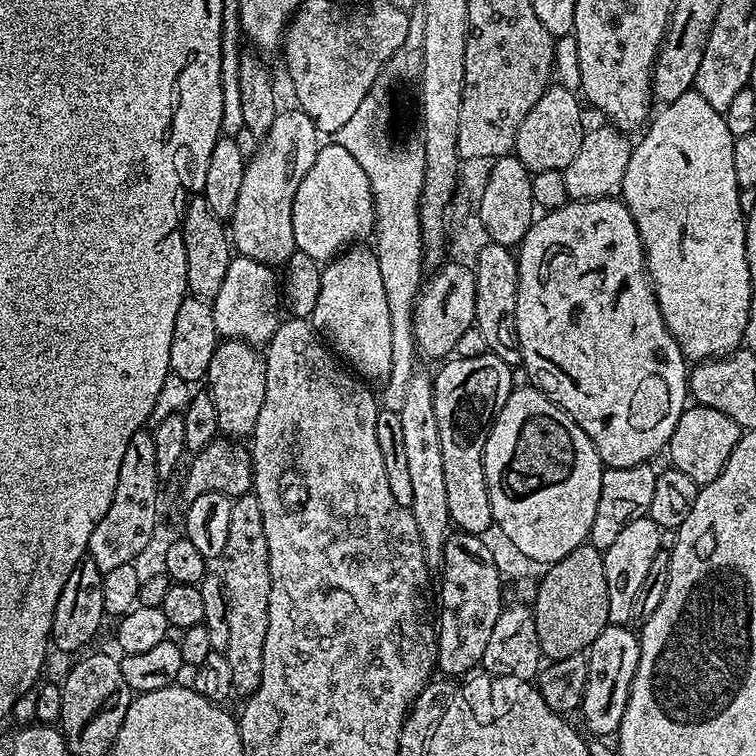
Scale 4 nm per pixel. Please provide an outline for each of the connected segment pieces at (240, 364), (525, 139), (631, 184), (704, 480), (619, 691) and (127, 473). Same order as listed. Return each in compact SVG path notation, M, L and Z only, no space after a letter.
M221 339L214 350L214 358L210 358L206 391L217 411L219 431L228 438L251 437L258 414L262 414L262 402L266 402L266 362L263 355L245 340Z
M549 86L534 102L534 110L526 114L522 126L518 126L514 155L526 166L531 173L542 170L558 170L563 172L566 166L570 166L578 150L582 147L582 138L586 131L584 125L584 112L580 109L582 100L568 88L556 88Z
M693 90L682 94L682 98L663 105L651 117L650 125L643 131L640 138L640 141L638 139L635 141L630 154L630 162L626 165L626 178L622 180L620 196L630 210L644 243L644 260L648 264L648 274L652 277L652 289L656 291L656 301L662 310L662 316L670 334L678 342L678 346L684 351L689 361L703 362L726 356L729 352L735 352L741 347L750 314L750 266L746 262L746 230L744 229L746 208L745 205L740 205L742 189L738 186L738 177L734 175L736 137L730 134L730 126L726 126L723 112L714 110L714 106L710 106L710 102L702 98L702 94Z
M701 404L685 407L678 418L678 426L674 426L674 434L670 434L666 456L669 456L671 467L678 469L686 478L690 478L698 486L714 482L722 474L726 462L730 462L730 454L734 454L734 446L738 446L742 430L734 418L726 418L722 410L707 408Z
M609 624L602 630L602 634L598 634L598 638L594 638L592 647L586 655L588 678L578 712L579 715L584 715L585 726L594 735L611 737L619 733L622 714L626 714L626 702L630 698L630 688L638 670L640 637L631 627Z
M141 430L130 438L126 446L126 454L122 454L122 466L118 470L118 486L114 486L114 498L110 498L110 510L94 526L94 534L90 534L87 555L98 565L100 571L106 573L117 566L139 561L139 556L148 548L152 535L156 532L156 467L154 466L154 438L151 431Z

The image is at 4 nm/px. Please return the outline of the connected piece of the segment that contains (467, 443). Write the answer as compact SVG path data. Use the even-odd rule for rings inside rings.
M491 354L474 358L452 358L441 363L439 368L440 373L435 373L432 381L433 406L442 444L449 518L459 531L484 534L494 524L484 473L486 438L490 434L492 423L496 421L496 415L512 393L513 369Z

